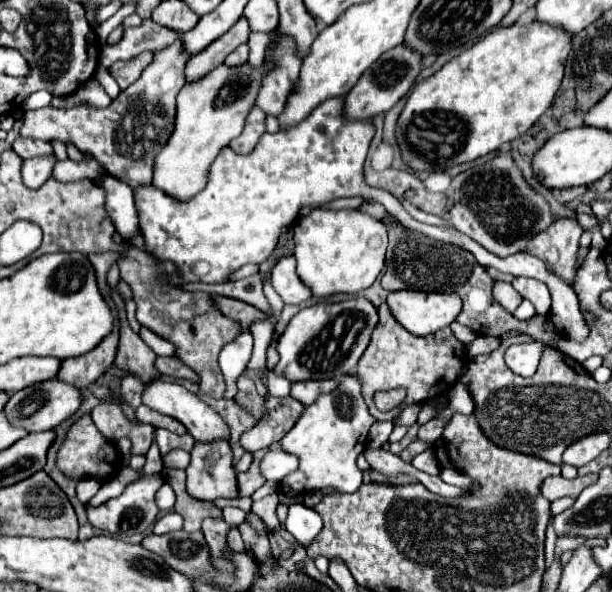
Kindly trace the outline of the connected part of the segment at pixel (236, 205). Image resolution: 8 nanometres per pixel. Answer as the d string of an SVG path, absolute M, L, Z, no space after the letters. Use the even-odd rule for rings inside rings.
M344 96L332 98L322 102L322 106L298 126L286 132L262 134L250 156L234 154L226 146L210 168L206 188L188 202L178 202L154 186L138 188L136 210L146 252L158 262L172 262L176 266L172 274L166 274L172 288L182 288L190 282L222 284L244 264L266 262L276 248L280 230L296 222L300 208L320 206L334 198L360 196L364 200L380 202L403 226L424 234L428 240L451 243L468 250L483 266L494 266L512 276L542 280L552 294L550 320L554 326L568 338L584 342L588 328L578 308L578 296L560 278L550 274L540 258L528 252L499 258L454 228L430 226L414 220L392 194L368 186L362 168L372 136L372 122L348 122L344 118Z

